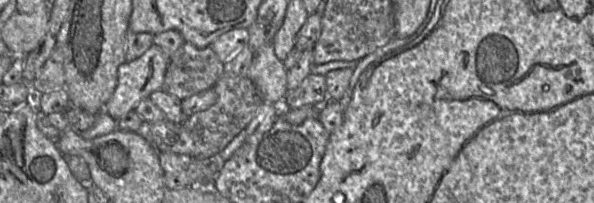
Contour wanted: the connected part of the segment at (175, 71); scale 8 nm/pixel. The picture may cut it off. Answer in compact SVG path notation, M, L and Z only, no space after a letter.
M185 42L168 60L161 90L180 100L212 88L224 74L224 63L219 60L211 46L199 49Z

